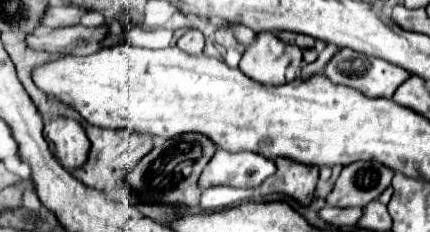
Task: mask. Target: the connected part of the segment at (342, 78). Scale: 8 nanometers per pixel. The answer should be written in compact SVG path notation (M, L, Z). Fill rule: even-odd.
M348 47L336 51L336 55L326 65L324 75L338 85L358 89L366 97L386 99L390 99L394 95L394 89L410 77L410 73L406 73L402 67L390 65L382 59L366 57L362 53L354 53Z

